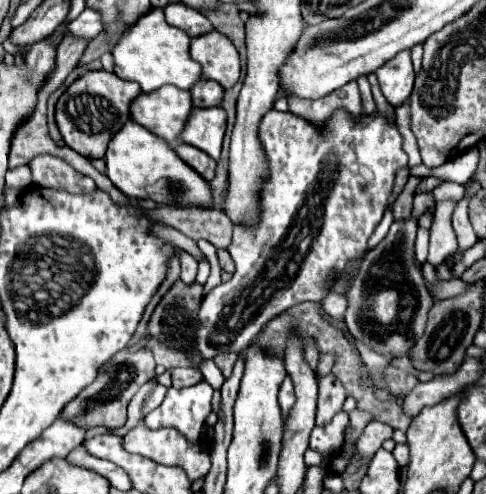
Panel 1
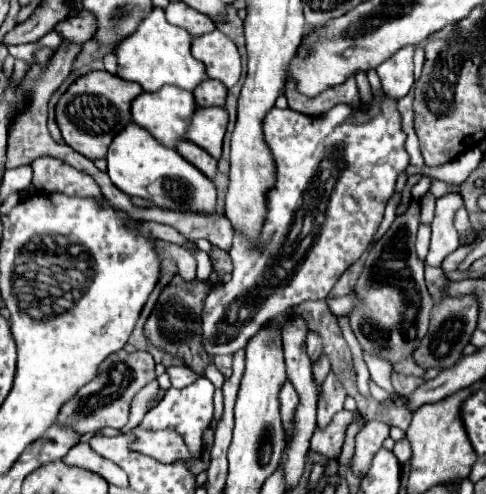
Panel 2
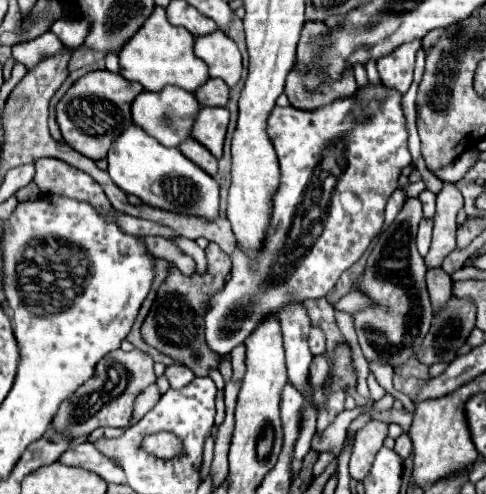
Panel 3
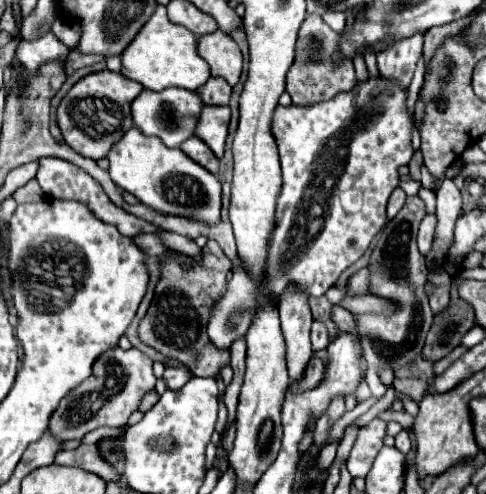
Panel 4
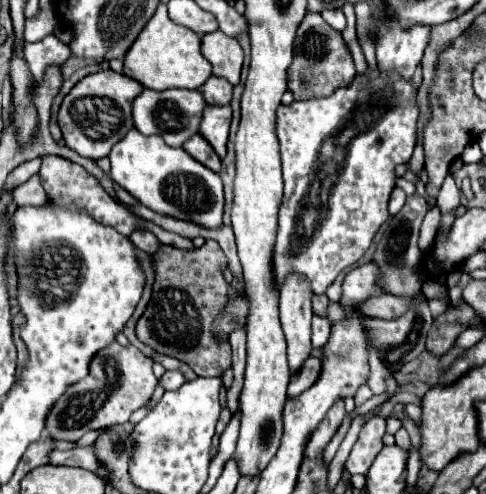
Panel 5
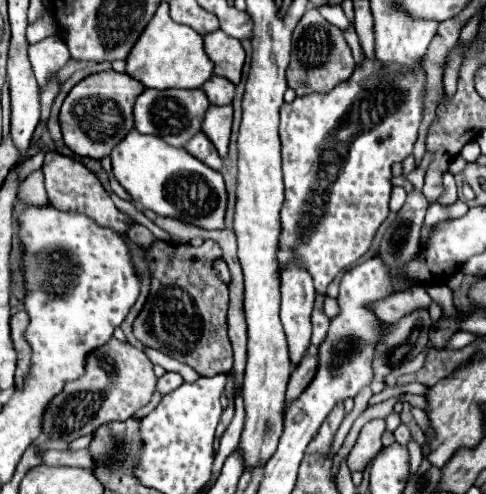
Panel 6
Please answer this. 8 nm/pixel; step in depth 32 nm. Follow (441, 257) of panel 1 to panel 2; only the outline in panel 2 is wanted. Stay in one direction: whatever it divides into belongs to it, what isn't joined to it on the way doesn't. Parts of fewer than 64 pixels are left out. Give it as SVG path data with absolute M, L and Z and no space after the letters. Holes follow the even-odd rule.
M446 194L436 202L436 216L432 220L432 240L426 264L440 266L442 260L452 254L458 244L458 234L454 228L454 212L462 206L462 196Z

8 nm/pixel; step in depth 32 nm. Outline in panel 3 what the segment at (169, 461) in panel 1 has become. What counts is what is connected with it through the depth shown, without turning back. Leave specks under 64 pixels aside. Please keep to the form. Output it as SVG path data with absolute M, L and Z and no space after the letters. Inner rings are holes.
M158 432L158 434L152 434L152 436L144 436L140 446L148 454L154 454L154 456L158 456L162 460L176 458L184 450L184 446L180 444L180 438L174 436L172 432Z

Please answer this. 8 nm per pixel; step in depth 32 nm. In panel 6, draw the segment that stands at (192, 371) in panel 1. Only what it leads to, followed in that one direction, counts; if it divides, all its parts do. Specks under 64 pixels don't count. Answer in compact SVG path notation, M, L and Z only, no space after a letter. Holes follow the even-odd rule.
M166 372L162 378L158 378L158 386L156 390L160 390L162 394L168 394L172 390L176 390L178 386L182 386L182 376L178 372Z

